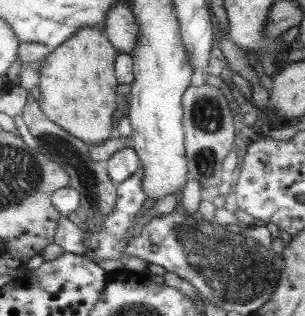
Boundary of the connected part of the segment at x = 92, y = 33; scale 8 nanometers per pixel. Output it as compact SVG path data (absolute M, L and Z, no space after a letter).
M86 26L69 41L52 50L45 64L42 65L41 71L39 101L45 117L89 146L107 143L116 134L114 116L118 108L118 88L120 87L116 75L118 55L117 47L106 36L105 30L101 30L98 26Z

